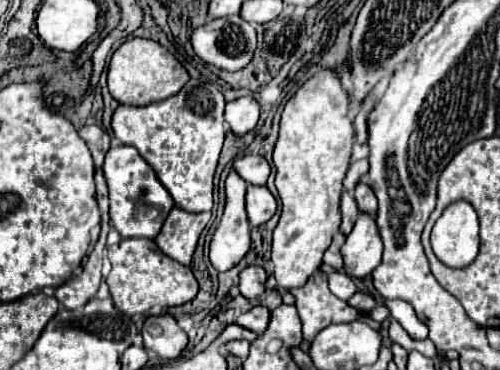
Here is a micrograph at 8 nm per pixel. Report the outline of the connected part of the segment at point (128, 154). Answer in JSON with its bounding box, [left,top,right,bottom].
[104,146,174,238]

